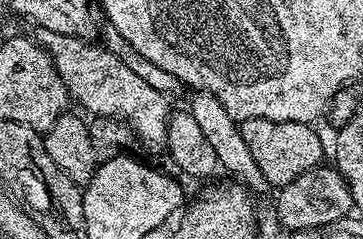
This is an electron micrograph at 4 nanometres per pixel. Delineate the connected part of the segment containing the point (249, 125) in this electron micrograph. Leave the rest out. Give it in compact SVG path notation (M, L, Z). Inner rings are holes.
M260 117L239 122L245 147L249 147L257 167L261 167L264 182L268 186L275 185L274 187L293 183L297 175L305 175L305 171L317 169L324 164L323 141L315 128L314 124L305 121L274 121Z

